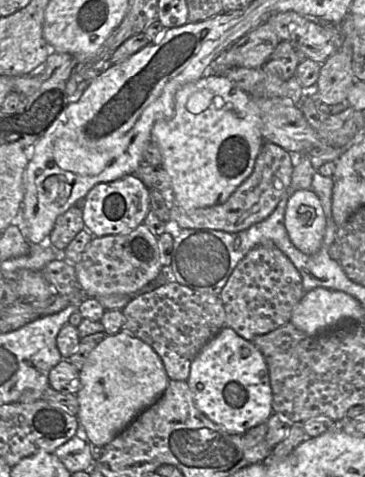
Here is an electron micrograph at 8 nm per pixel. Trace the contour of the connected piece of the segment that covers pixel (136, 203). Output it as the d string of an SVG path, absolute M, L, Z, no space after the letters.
M131 174L112 182L95 185L85 197L82 212L85 229L89 230L94 237L103 237L132 232L144 223L149 209L149 188L136 175Z

